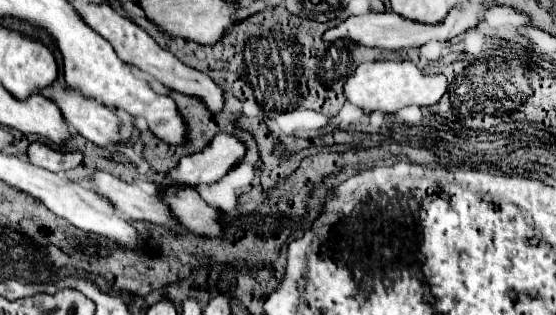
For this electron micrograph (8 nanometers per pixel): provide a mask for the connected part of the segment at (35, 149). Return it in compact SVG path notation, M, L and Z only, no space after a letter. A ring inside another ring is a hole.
M35 141L27 149L29 161L37 167L49 169L49 171L67 171L77 167L83 161L81 151L63 151L63 149L53 149L53 145L45 145L43 141Z

